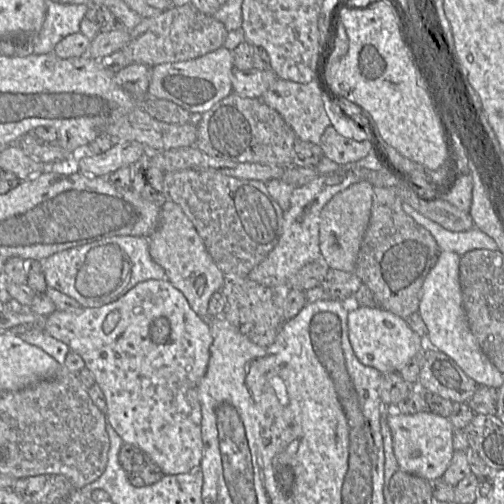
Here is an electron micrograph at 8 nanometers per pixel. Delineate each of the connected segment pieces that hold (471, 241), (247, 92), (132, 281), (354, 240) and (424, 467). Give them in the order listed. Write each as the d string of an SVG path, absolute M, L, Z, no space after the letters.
M403 202L402 208L406 214L433 235L441 251L454 252L462 257L467 252L476 249L499 250L498 245L491 237L475 227L468 231L449 231L426 218L405 202Z
M234 67L232 73L233 93L251 99L261 99L277 79L279 78L271 69L258 70L254 68L242 71Z
M128 235L112 236L57 252L43 260L43 271L48 287L75 299L84 308L98 308L114 302L140 282L167 279L165 270L150 256L148 238Z
M367 182L349 186L323 207L319 223L319 247L323 261L330 269L354 272L362 240L366 233L374 198L374 186Z
M388 408L387 423L393 438L393 450L399 470L420 476L426 480L441 478L447 470L453 454L454 427L448 417L428 410L416 414L401 414Z

